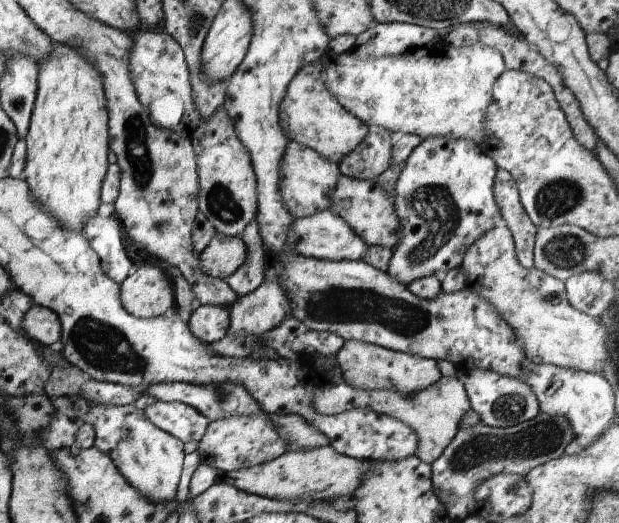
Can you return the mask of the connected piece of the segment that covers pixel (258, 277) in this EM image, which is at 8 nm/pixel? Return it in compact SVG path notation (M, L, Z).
M256 215L239 235L246 245L243 265L227 279L231 289L240 297L257 289L266 278L264 273L265 245Z

